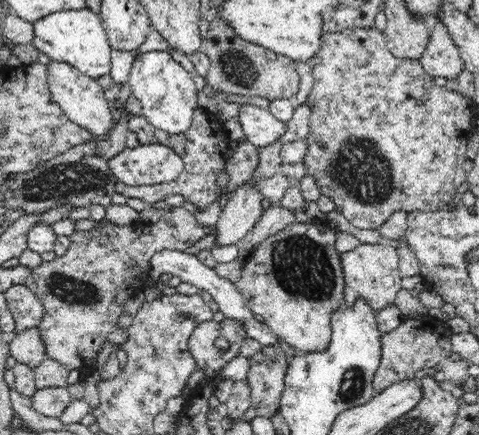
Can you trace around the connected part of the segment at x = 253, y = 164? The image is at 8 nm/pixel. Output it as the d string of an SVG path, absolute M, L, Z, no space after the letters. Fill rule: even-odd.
M247 138L239 141L240 146L226 161L225 168L230 174L229 186L223 191L235 191L241 185L251 182L259 167L259 148Z

